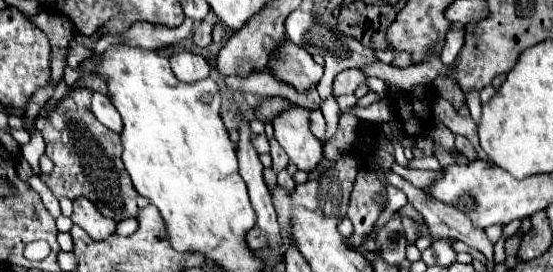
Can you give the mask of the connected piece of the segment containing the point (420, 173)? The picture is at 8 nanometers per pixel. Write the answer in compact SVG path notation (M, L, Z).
M395 163L391 170L410 183L418 188L425 188L431 185L435 180L439 179L442 174L443 170L440 169L438 171L426 171L426 170L419 170L419 169L407 169L399 164Z

